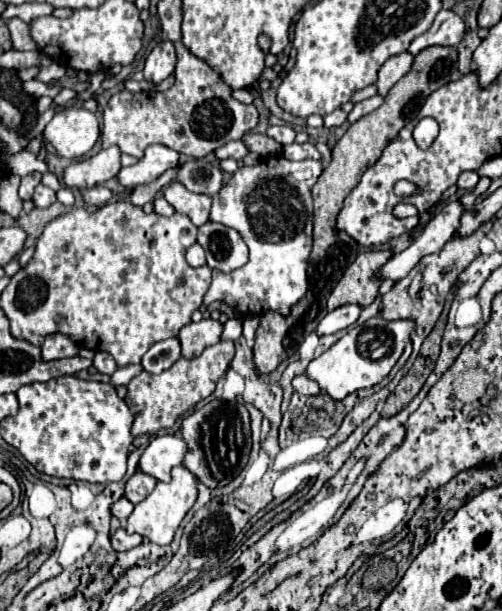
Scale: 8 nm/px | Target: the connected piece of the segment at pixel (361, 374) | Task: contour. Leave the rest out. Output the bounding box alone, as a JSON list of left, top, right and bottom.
[306,316,414,400]

